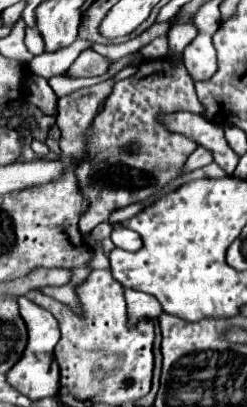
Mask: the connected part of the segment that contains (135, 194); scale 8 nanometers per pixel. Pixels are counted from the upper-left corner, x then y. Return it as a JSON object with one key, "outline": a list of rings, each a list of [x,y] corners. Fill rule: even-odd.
{"outline":[[[167,58],[149,60],[139,66],[135,76],[115,84],[113,94],[105,100],[103,112],[89,130],[89,160],[79,164],[75,170],[75,176],[81,182],[81,192],[91,202],[89,210],[81,216],[79,222],[79,230],[83,234],[105,222],[111,212],[159,194],[173,178],[183,172],[183,164],[197,148],[197,144],[183,134],[167,132],[159,122],[159,116],[181,110],[199,116],[205,112],[195,94],[195,82],[183,62],[175,64]],[[131,142],[135,142],[135,148],[125,152],[123,148]]]}

